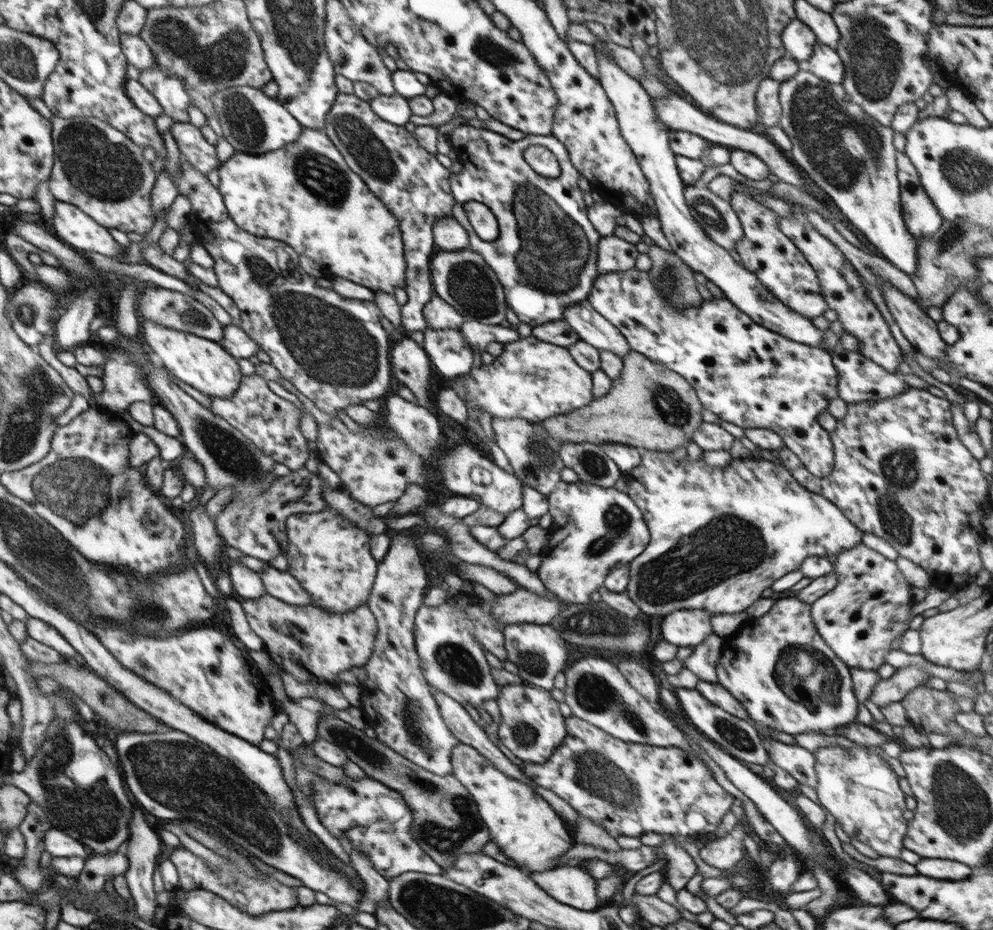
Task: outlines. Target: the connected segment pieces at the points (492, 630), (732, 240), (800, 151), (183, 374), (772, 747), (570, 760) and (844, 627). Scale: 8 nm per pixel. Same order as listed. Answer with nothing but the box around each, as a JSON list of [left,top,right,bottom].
[[415,593,508,706],[684,185,744,253],[779,69,917,275],[140,319,240,398],[762,737,818,789],[522,715,735,838],[811,543,916,670]]

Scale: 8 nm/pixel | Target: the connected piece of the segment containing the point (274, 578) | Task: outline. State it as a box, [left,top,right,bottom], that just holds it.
[261,565,314,605]

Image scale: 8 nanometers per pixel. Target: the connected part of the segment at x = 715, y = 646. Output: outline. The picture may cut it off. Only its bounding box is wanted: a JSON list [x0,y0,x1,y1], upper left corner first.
[683,633,723,682]

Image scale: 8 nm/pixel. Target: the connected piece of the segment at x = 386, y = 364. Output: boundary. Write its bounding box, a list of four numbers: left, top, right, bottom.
[169,158,392,418]

